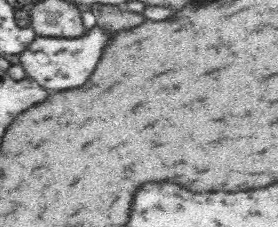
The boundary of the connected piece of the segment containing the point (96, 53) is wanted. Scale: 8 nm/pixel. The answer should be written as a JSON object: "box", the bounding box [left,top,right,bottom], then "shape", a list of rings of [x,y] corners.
{"box":[18,24,112,92],"shape":[[[96,24],[92,29],[86,30],[84,36],[78,38],[37,37],[30,47],[18,54],[18,58],[28,78],[34,79],[40,86],[58,92],[70,90],[86,84],[98,60],[102,58],[102,50],[110,38],[112,34]]]}

